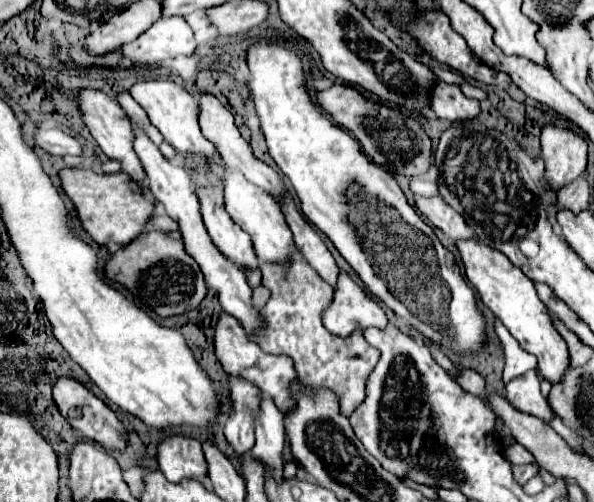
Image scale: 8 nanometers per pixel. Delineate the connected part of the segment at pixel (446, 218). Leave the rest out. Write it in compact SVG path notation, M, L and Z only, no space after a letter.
M415 196L415 206L419 210L419 214L433 224L435 228L439 228L443 234L447 234L451 240L463 240L463 238L475 238L473 230L465 224L463 216L457 214L449 204L445 204L445 200L441 196L431 196L431 198L423 198L423 196Z

